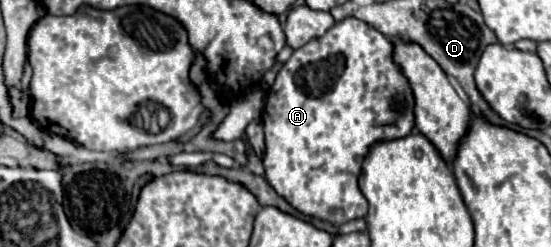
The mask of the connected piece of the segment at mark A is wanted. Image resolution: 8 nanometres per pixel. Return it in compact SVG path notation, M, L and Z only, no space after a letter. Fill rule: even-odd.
M348 16L322 38L314 38L282 64L262 112L266 152L262 156L266 182L292 208L306 216L340 226L368 214L368 202L358 188L358 176L368 150L376 142L404 138L414 130L414 94L402 68L394 62L394 42L364 20Z

